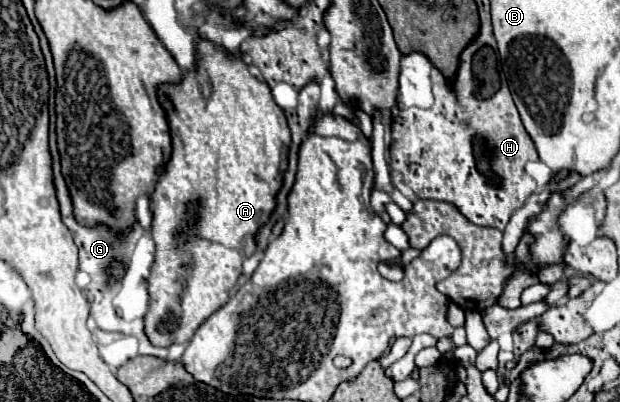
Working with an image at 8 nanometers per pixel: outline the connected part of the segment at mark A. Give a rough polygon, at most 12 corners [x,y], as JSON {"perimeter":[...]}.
{"perimeter":[[195,38],[157,86],[145,334],[191,340],[275,208],[289,126]]}

